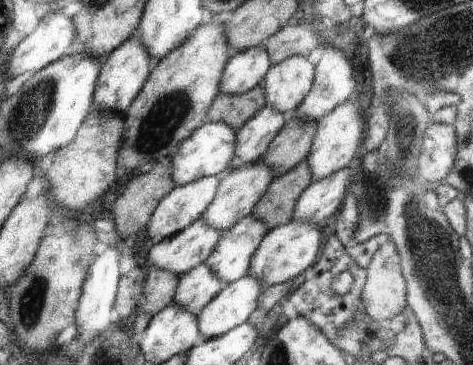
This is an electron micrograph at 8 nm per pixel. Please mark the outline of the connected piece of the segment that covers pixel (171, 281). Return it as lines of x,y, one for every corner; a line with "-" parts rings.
146,262
143,263
148,271
146,285
143,287
145,299
140,304
139,310
152,317
168,304
173,303
180,276
166,270
159,270

